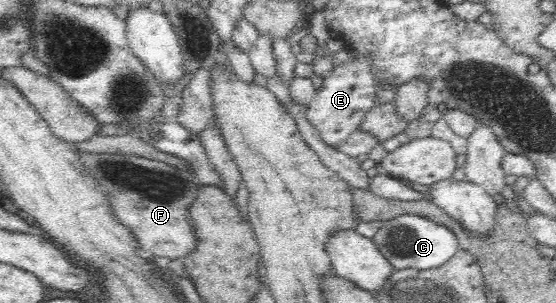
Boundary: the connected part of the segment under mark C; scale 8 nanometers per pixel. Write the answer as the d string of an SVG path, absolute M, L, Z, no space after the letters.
M412 214L399 215L385 221L372 240L394 271L406 269L426 271L438 268L449 262L460 248L456 235L448 227Z

